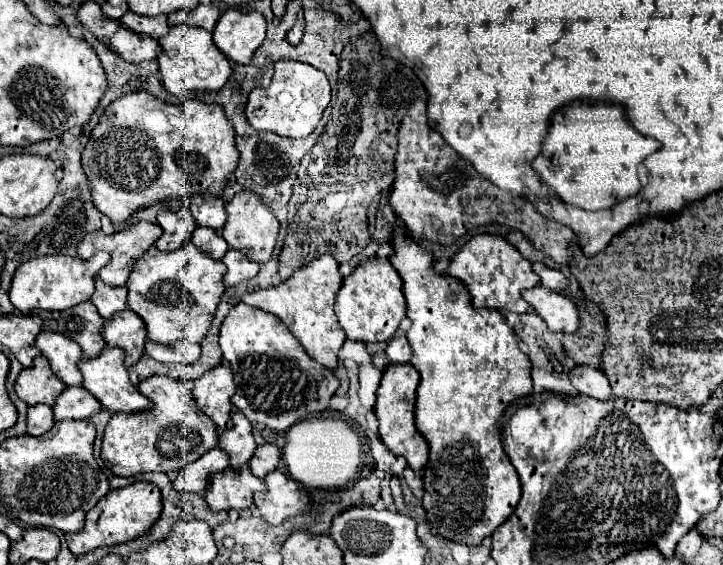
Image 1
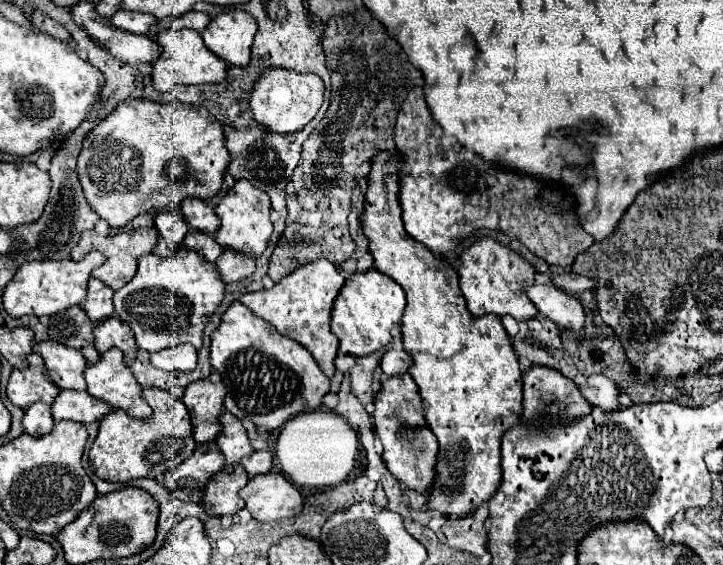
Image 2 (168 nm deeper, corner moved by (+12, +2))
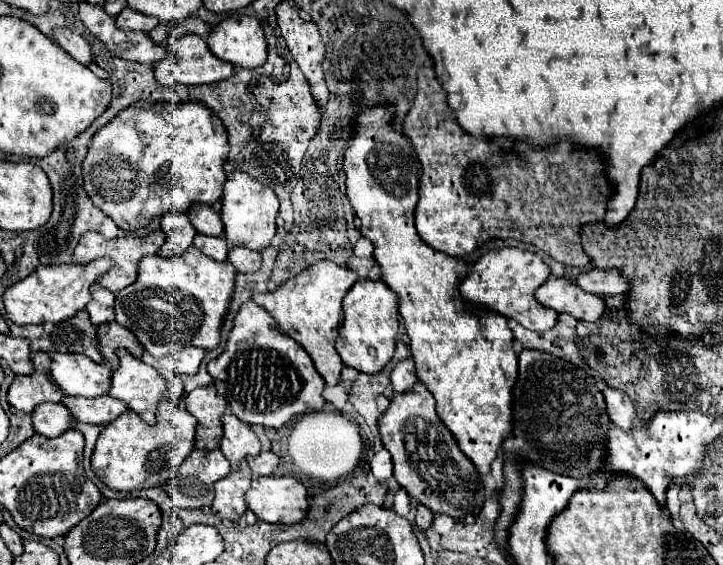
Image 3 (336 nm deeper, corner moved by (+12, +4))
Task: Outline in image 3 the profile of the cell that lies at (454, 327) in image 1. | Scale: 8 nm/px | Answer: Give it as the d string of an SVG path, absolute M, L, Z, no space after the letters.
M376 107L376 111L364 111L364 115L360 115L360 123L356 125L356 137L350 139L348 143L348 149L346 149L346 155L344 155L344 171L346 171L346 195L356 211L356 217L360 219L360 233L372 241L374 245L374 259L376 263L380 265L380 271L382 271L382 281L392 287L392 291L398 295L400 299L400 315L404 319L404 327L406 327L406 333L410 337L410 353L412 353L412 359L416 363L416 377L426 385L426 389L434 395L436 399L436 413L438 417L442 419L442 423L448 427L448 431L454 435L460 451L474 463L476 471L480 475L486 475L490 473L490 465L492 461L496 459L498 455L498 449L500 445L504 443L504 439L508 437L508 433L512 431L512 391L514 391L514 385L516 385L516 379L518 379L518 357L512 349L512 331L508 327L508 319L506 317L500 317L500 313L490 313L486 309L476 309L476 307L470 307L468 303L464 303L460 297L460 291L458 291L458 285L460 281L464 279L464 275L468 275L468 265L462 261L462 259L456 259L456 257L450 257L450 255L444 255L432 247L428 247L416 233L416 227L414 227L414 207L418 203L418 179L420 179L420 163L414 155L414 147L412 143L402 135L402 131L394 131L392 129L392 123L388 123L388 111L384 111L382 107Z

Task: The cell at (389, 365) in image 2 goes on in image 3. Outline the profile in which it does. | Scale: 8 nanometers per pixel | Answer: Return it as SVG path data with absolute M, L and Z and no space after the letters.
M408 357L408 359L402 359L394 365L392 373L390 373L390 381L392 381L392 387L396 393L402 393L402 391L408 391L412 389L414 381L416 381L416 373L414 373L414 361Z

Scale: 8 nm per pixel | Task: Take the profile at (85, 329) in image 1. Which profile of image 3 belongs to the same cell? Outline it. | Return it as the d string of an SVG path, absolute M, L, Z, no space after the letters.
M78 311L74 317L56 323L52 329L52 343L56 351L82 353L96 363L104 361L96 347L96 327L90 323L88 311Z

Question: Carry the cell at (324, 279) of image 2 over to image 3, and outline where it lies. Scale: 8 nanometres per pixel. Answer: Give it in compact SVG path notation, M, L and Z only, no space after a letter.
M320 261L312 267L306 267L286 283L282 283L278 289L268 293L256 293L252 297L254 303L264 307L280 325L280 329L290 335L294 341L298 341L304 351L312 357L318 373L326 381L326 385L336 385L340 379L340 371L344 367L334 343L338 329L342 325L342 297L346 291L356 283L358 275L342 265L336 265L332 261Z

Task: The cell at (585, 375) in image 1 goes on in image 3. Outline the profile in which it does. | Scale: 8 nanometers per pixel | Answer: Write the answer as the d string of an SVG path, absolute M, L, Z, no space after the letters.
M604 387L602 389L604 401L606 401L606 413L612 423L616 423L622 429L632 429L632 415L634 415L634 405L628 399L624 391L618 391L614 387Z

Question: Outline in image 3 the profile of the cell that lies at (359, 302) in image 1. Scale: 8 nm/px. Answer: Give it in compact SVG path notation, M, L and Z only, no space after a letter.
M360 279L342 299L344 323L340 327L336 349L348 367L362 373L378 373L394 355L398 335L398 297L382 281Z

